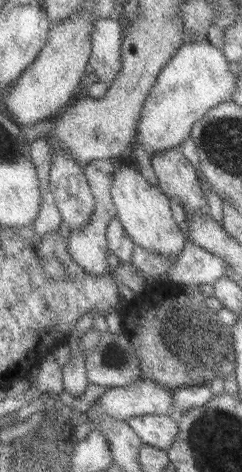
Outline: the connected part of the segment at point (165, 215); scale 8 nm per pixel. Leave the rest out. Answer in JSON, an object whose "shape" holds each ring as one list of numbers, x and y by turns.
{"shape":[[119,159,117,171,111,183,111,196,116,208,116,217,121,221,126,235,142,249,164,257,177,257,185,248,187,239,180,229,170,209,169,197,157,186,150,184,140,173,138,167,130,167]]}

